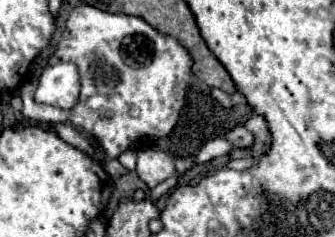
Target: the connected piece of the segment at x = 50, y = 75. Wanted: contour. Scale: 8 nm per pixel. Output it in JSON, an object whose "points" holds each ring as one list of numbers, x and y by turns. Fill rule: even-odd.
{"points":[[60,61,44,69,34,99,58,109,72,109,80,95,80,75,76,63]]}

